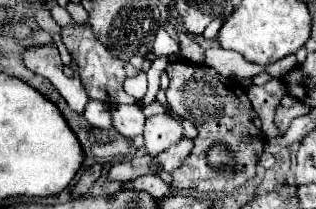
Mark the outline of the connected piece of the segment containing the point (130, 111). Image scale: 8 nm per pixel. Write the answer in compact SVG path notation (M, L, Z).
M118 105L118 109L112 109L114 129L126 139L134 139L142 135L144 121L146 117L138 105Z

